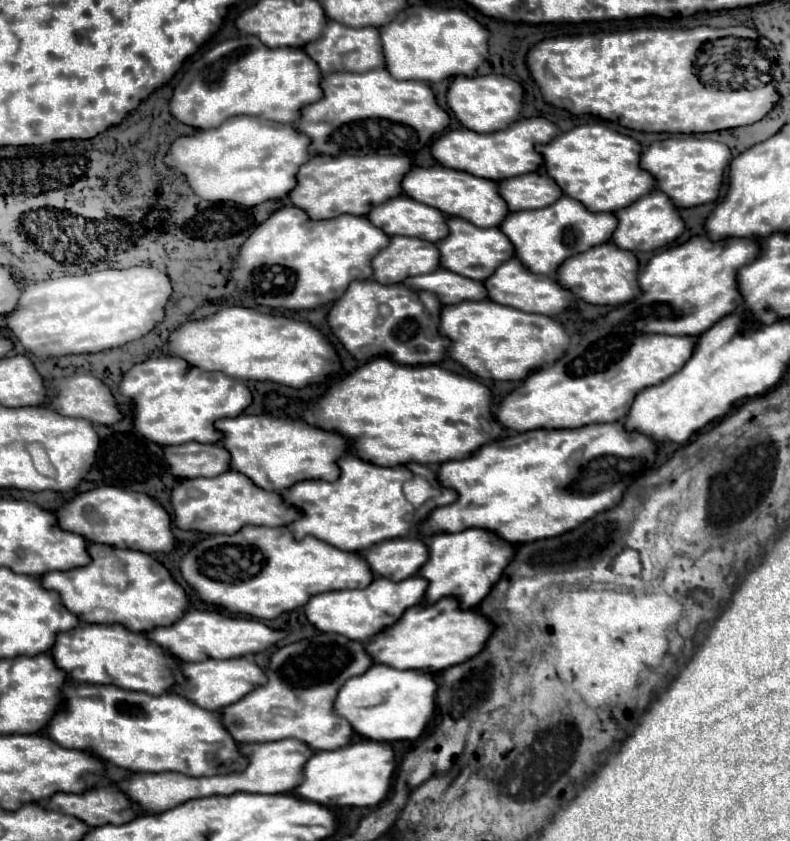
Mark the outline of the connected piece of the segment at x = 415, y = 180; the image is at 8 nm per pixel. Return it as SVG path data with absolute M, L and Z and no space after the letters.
M441 165L409 169L409 173L405 173L401 179L401 189L407 197L411 197L419 203L425 203L429 207L435 207L435 209L443 211L445 215L465 219L465 221L473 223L475 227L497 227L509 213L507 205L503 203L501 195L497 193L495 181L481 179L481 177L475 177L475 175L469 175L463 171L447 169Z

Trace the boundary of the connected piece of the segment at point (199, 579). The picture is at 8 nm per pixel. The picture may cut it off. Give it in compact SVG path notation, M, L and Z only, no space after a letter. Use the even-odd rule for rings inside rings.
M243 527L235 535L211 535L201 539L187 551L181 559L181 575L207 605L223 607L231 615L255 617L255 619L275 619L285 611L303 607L311 595L323 591L341 589L363 589L373 581L373 573L359 553L347 553L335 549L333 545L317 539L305 537L301 541L293 539L287 527Z

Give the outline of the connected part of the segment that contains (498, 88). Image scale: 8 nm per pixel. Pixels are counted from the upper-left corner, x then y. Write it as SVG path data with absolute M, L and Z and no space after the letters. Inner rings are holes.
M485 75L485 77L459 77L453 79L447 95L447 107L455 113L461 125L475 133L493 133L507 129L517 117L523 101L523 89L519 83L501 77L501 75Z

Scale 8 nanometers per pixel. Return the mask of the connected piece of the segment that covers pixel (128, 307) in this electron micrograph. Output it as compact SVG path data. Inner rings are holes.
M129 267L107 269L81 277L57 277L25 285L15 311L5 317L5 329L37 359L55 359L79 353L97 353L125 345L149 333L163 319L163 305L171 295L171 283L163 269Z

